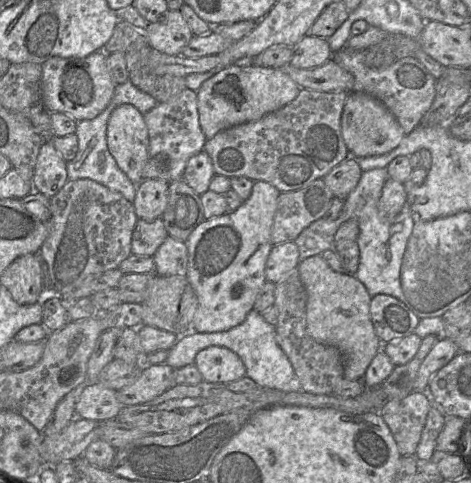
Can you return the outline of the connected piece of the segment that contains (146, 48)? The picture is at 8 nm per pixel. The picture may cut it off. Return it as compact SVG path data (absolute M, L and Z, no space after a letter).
M120 19L114 28L113 34L104 46L106 54L121 52L126 59L129 80L141 91L151 95L157 103L163 103L171 100L186 87L185 77L164 75L157 76L153 74L148 66L148 57L153 47L150 45L144 30L136 28L127 21Z

